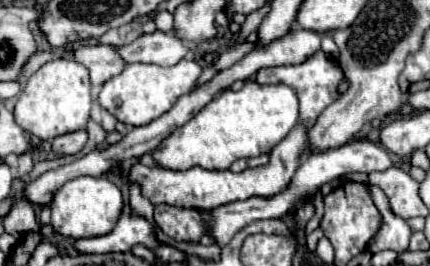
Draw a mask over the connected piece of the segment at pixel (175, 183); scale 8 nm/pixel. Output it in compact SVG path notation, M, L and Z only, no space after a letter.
M297 124L283 142L279 142L271 156L269 162L265 166L257 166L245 172L211 172L205 168L189 168L185 172L173 172L173 170L165 170L161 166L157 168L147 168L143 164L135 164L129 170L129 180L135 180L141 184L143 196L149 198L153 204L171 204L171 206L179 206L179 208L199 208L199 210L213 210L219 208L223 204L231 204L237 200L247 200L253 196L259 198L273 198L275 194L287 190L291 186L291 180L297 172L297 168L301 166L301 158L303 154L311 150L309 144L309 128L303 124Z

